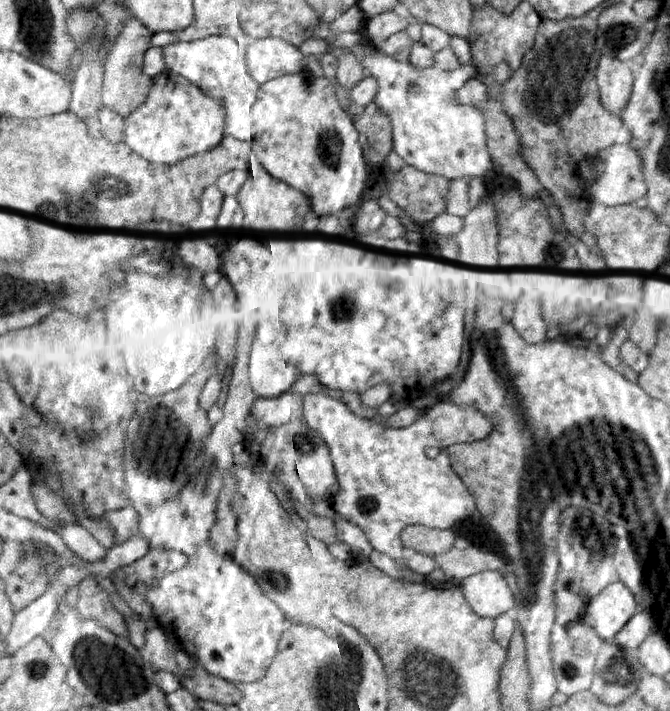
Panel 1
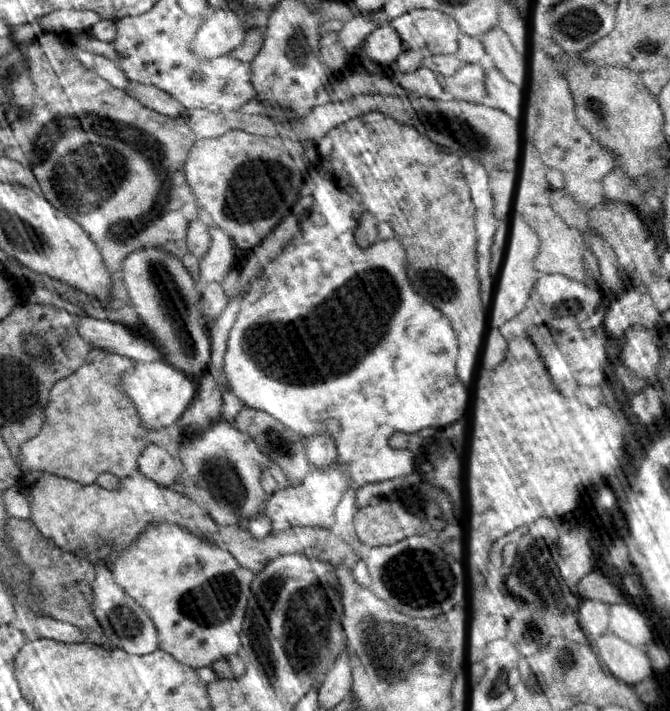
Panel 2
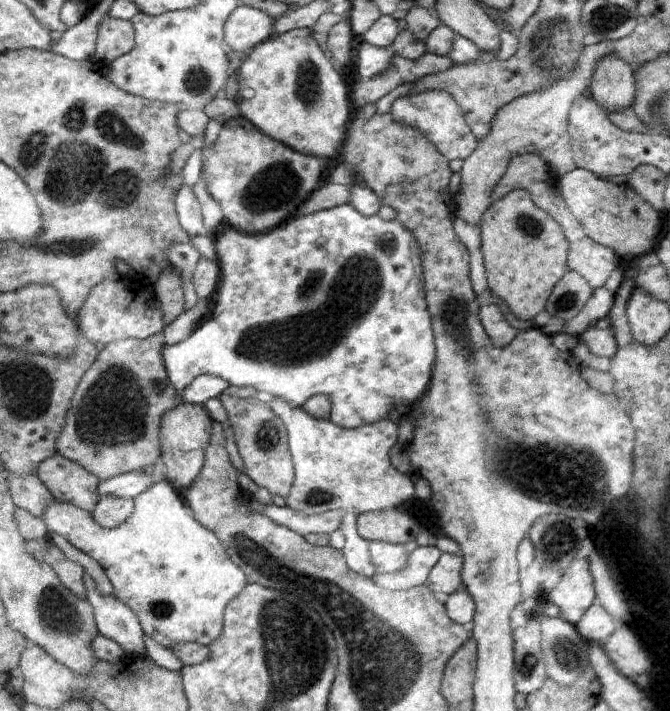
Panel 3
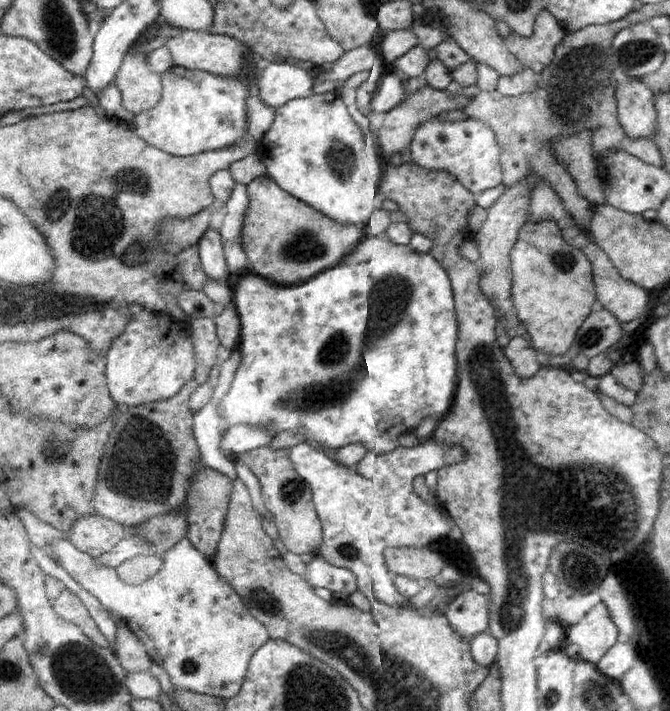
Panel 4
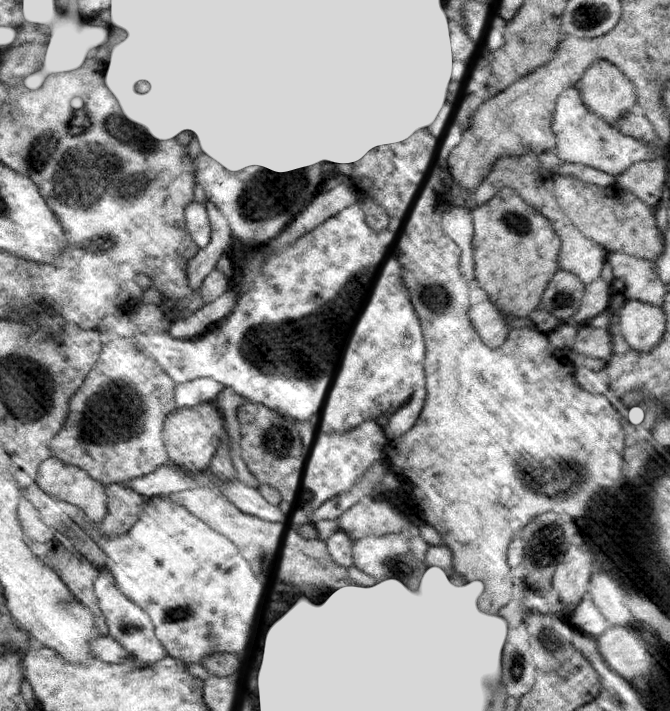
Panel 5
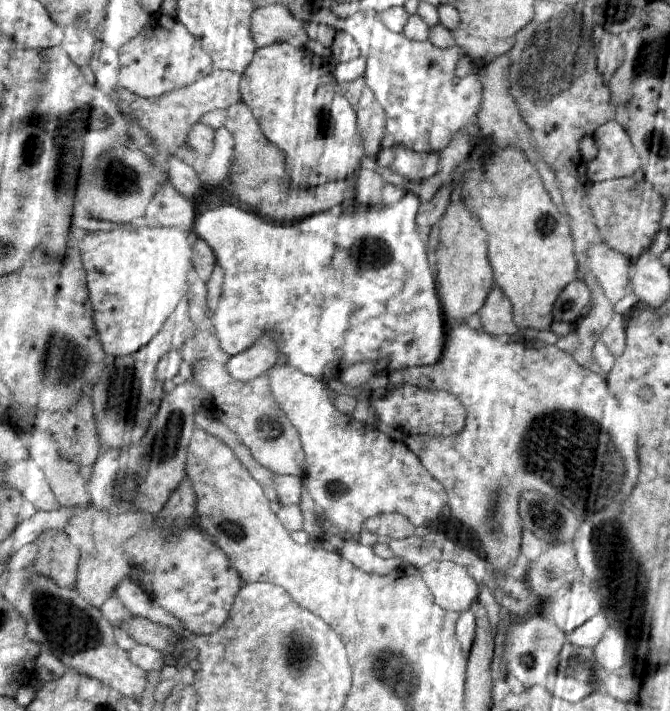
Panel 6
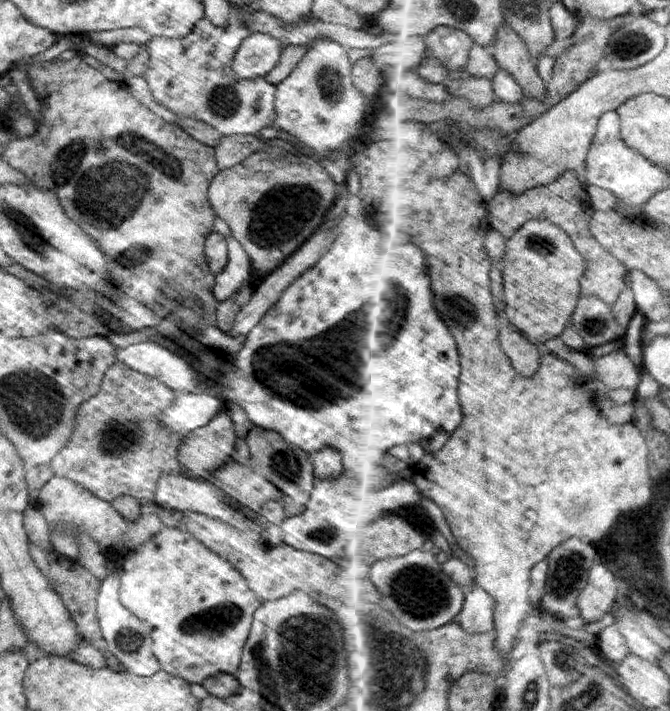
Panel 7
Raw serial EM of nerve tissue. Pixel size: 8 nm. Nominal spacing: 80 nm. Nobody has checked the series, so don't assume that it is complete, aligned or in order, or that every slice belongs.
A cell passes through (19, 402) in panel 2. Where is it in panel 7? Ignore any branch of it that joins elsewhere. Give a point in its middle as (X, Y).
(32, 389)

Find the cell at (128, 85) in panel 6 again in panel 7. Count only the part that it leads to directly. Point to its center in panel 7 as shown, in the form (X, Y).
(192, 77)

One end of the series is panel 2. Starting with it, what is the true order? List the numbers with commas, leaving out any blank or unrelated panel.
2, 7, 5, 3, 4, 1, 6

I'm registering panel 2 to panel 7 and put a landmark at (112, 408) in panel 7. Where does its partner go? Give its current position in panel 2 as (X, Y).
(96, 389)

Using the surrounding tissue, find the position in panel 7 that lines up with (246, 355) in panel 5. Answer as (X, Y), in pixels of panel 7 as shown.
(259, 376)

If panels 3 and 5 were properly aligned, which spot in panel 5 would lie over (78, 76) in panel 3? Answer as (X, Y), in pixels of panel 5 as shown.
(85, 78)

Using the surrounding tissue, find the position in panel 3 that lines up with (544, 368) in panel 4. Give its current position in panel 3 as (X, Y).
(520, 333)

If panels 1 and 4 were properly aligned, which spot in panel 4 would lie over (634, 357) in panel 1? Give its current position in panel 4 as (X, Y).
(625, 392)

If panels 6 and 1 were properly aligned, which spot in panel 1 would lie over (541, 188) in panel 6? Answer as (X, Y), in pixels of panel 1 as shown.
(551, 215)

